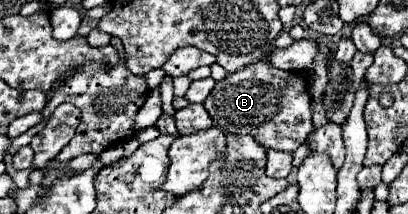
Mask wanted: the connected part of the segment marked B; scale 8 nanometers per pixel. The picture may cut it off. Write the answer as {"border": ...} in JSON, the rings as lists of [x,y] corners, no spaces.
{"border":[[[257,60],[255,64],[219,80],[203,106],[213,118],[213,124],[225,130],[225,134],[249,134],[265,148],[273,150],[295,152],[313,130],[307,74],[277,70],[269,60]]]}

